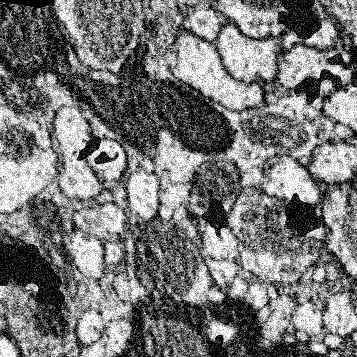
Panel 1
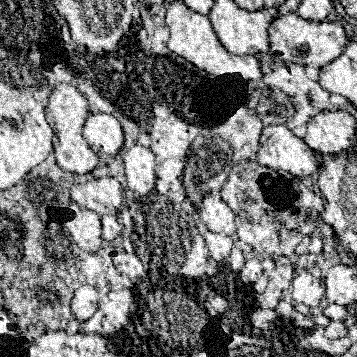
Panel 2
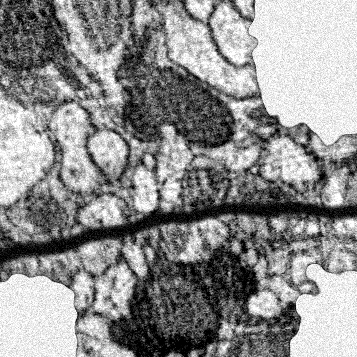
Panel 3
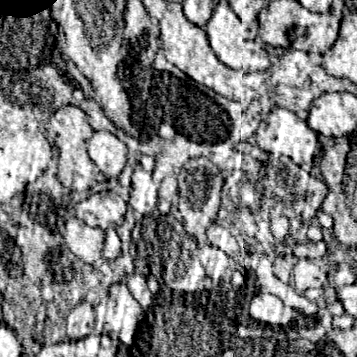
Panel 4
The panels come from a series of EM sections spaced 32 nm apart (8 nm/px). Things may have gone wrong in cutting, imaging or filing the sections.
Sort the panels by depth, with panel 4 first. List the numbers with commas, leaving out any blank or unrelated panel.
4, 3, 2, 1

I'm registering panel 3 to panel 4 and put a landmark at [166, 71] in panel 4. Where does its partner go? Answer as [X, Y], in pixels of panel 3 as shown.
[169, 69]

